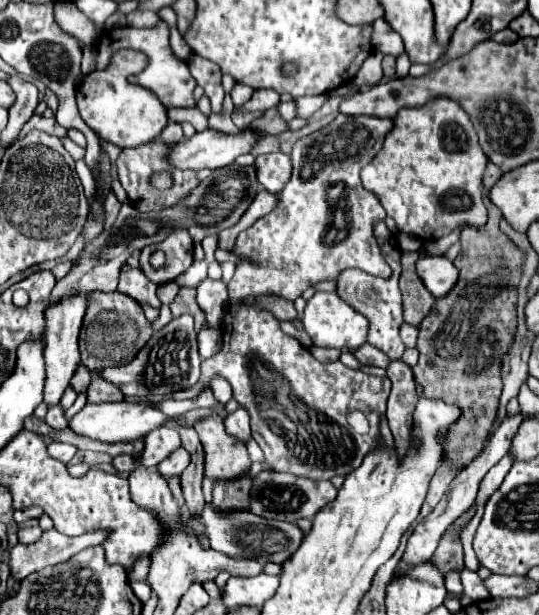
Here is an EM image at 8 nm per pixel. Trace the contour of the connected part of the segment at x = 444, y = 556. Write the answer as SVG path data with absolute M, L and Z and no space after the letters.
M475 505L471 509L467 509L461 519L457 519L443 535L439 547L437 547L437 553L433 553L433 559L431 563L437 565L437 569L441 569L443 575L447 575L449 571L457 571L461 573L463 571L463 547L461 547L461 541L457 539L459 535L459 529L475 515Z

